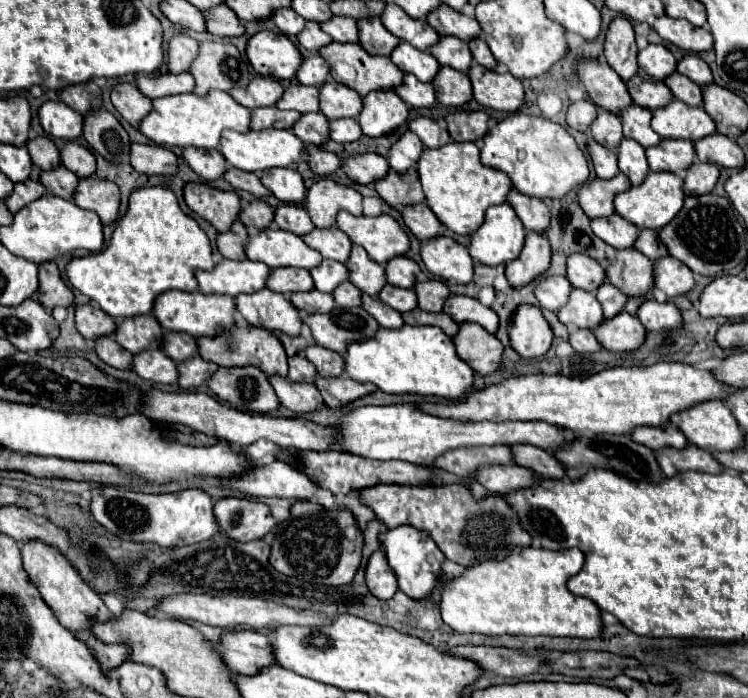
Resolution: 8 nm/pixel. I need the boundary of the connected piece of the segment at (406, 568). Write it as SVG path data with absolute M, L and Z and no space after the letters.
M403 524L391 530L383 530L379 534L379 542L381 542L381 550L387 556L391 570L397 576L399 590L403 590L411 598L425 598L433 590L435 578L441 576L441 562L445 560L441 550L435 546L433 538L425 530L417 530L413 526Z

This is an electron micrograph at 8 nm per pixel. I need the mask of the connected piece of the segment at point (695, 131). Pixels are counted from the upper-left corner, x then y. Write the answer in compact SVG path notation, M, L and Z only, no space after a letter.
M681 100L653 110L651 126L661 138L687 138L693 142L715 132L715 122L701 106L687 106Z

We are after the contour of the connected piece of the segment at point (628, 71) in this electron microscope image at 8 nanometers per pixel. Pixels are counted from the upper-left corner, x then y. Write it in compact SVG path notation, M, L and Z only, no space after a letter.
M617 16L607 28L605 60L625 82L637 74L635 34L633 34L631 22L623 16Z

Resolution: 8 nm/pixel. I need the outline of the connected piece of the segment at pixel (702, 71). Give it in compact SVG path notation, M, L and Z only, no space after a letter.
M687 54L677 62L677 72L691 78L693 82L697 82L699 86L705 86L713 80L711 70L707 66L705 60L701 60L697 54Z

